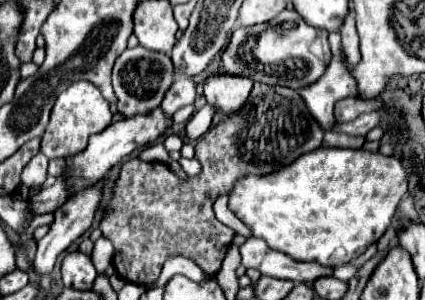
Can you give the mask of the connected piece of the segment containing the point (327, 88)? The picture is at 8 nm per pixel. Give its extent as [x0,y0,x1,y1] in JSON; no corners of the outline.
[299,31,357,130]

